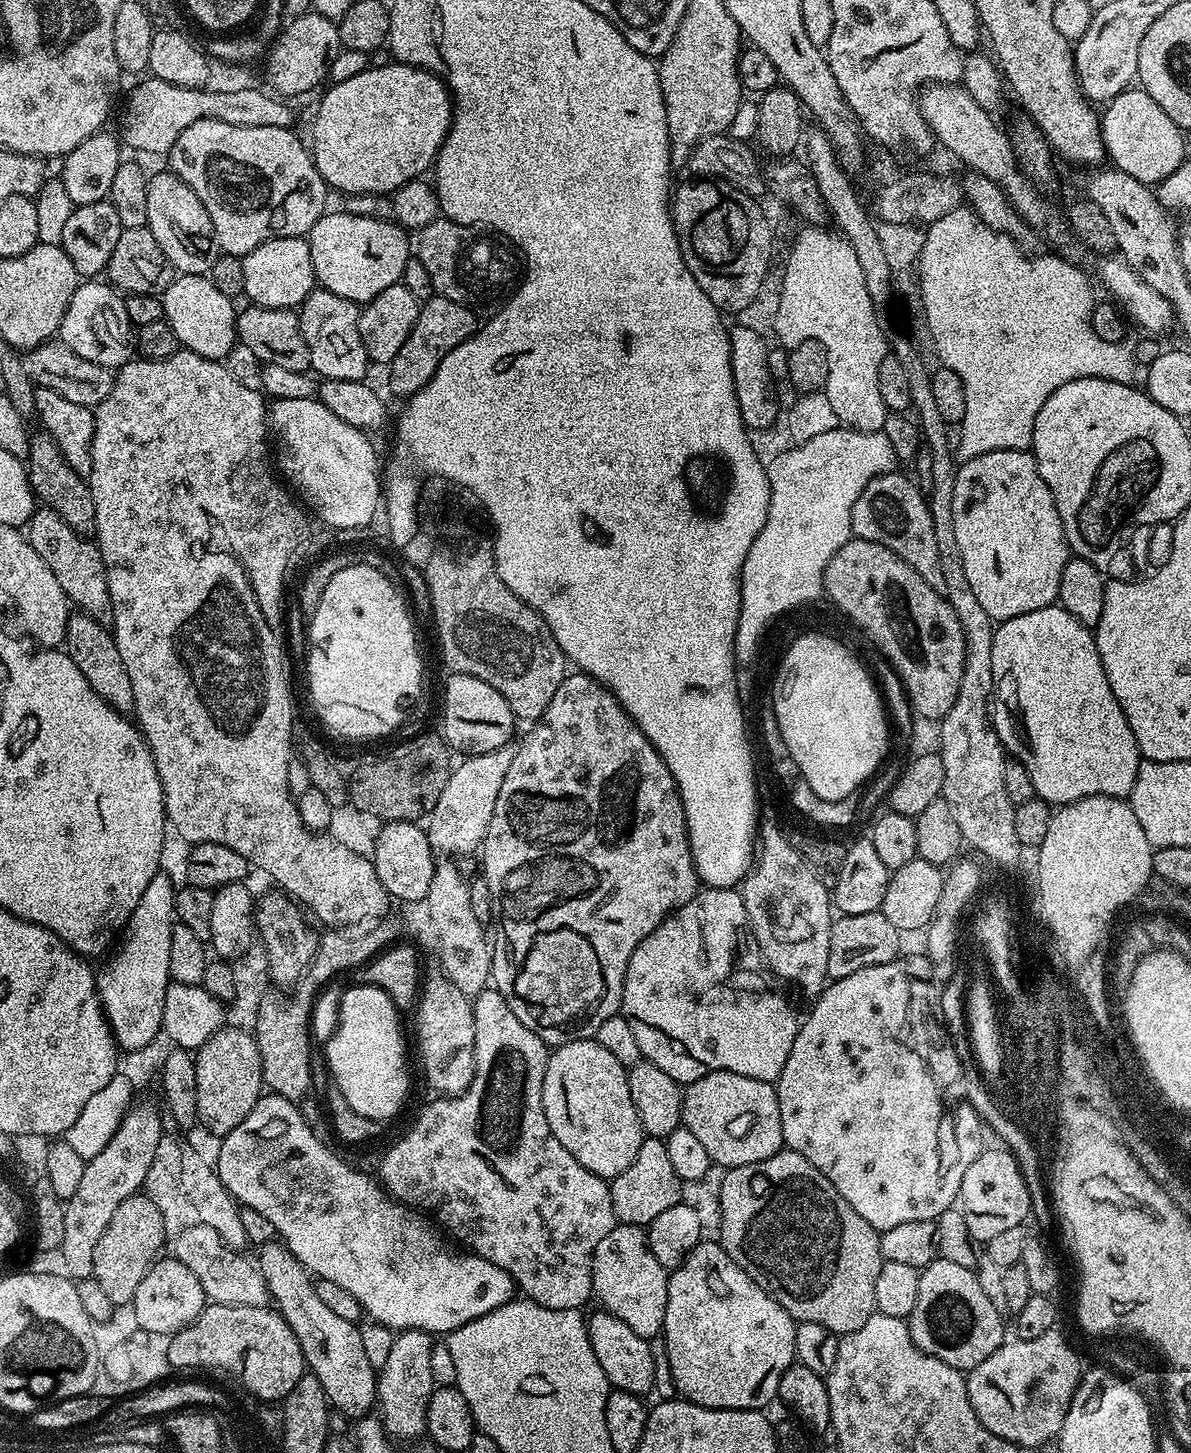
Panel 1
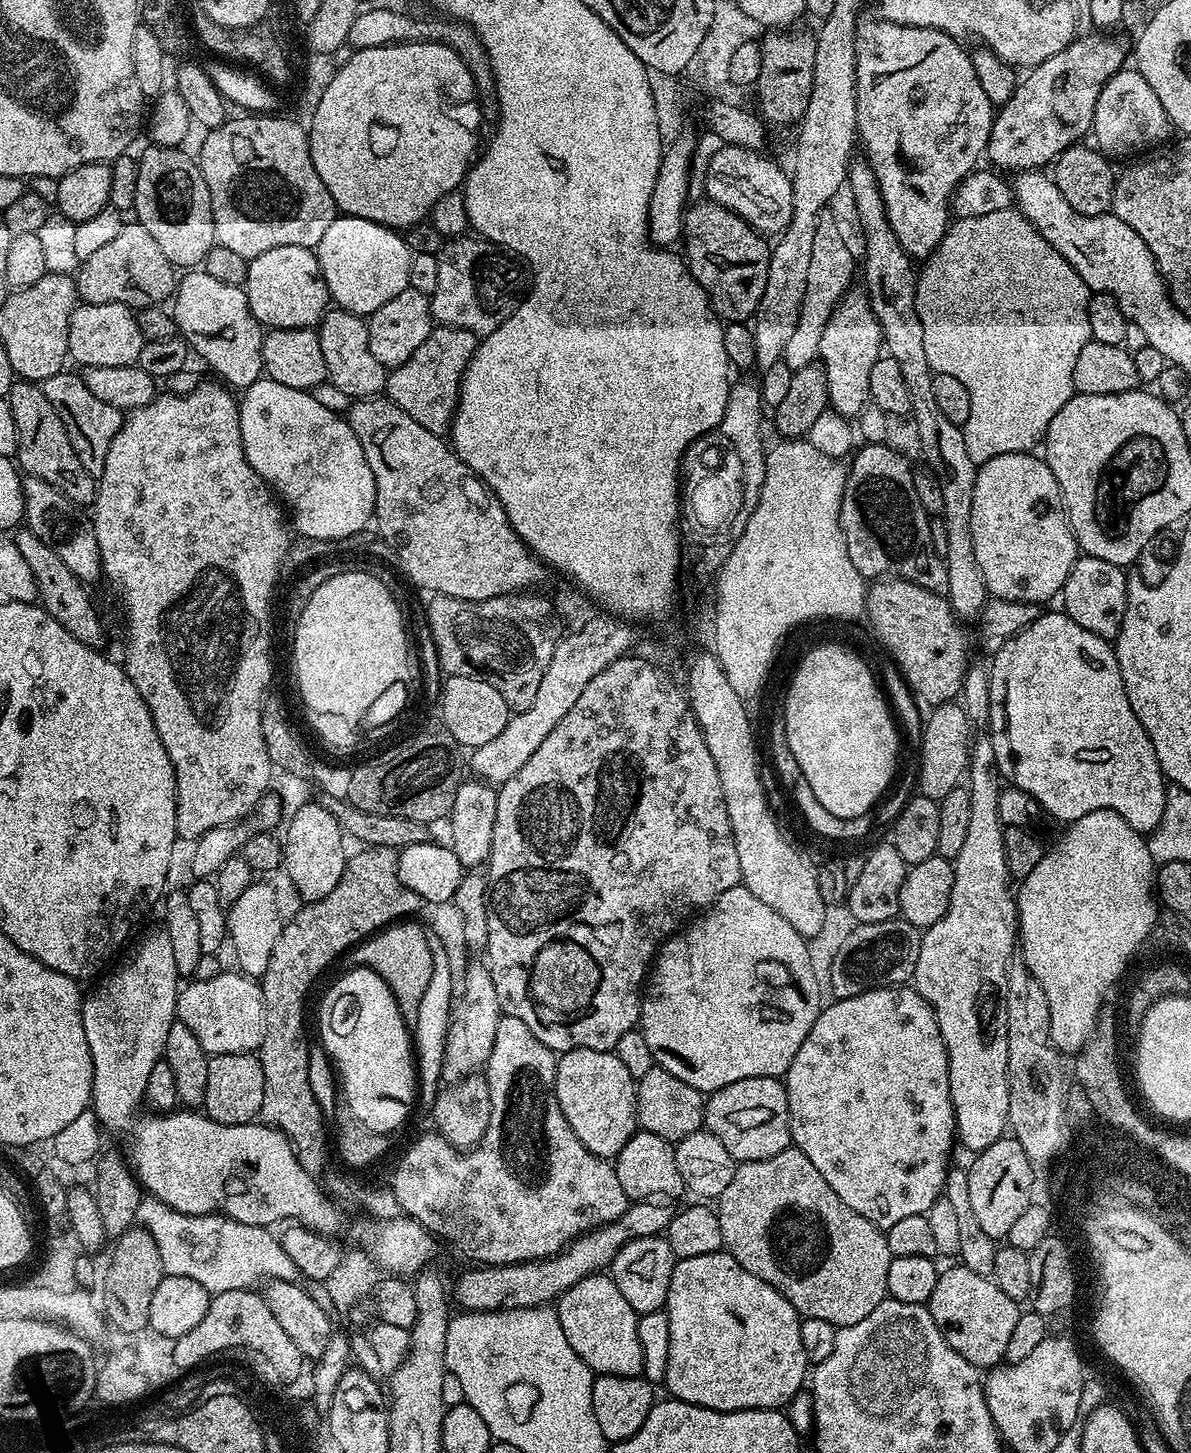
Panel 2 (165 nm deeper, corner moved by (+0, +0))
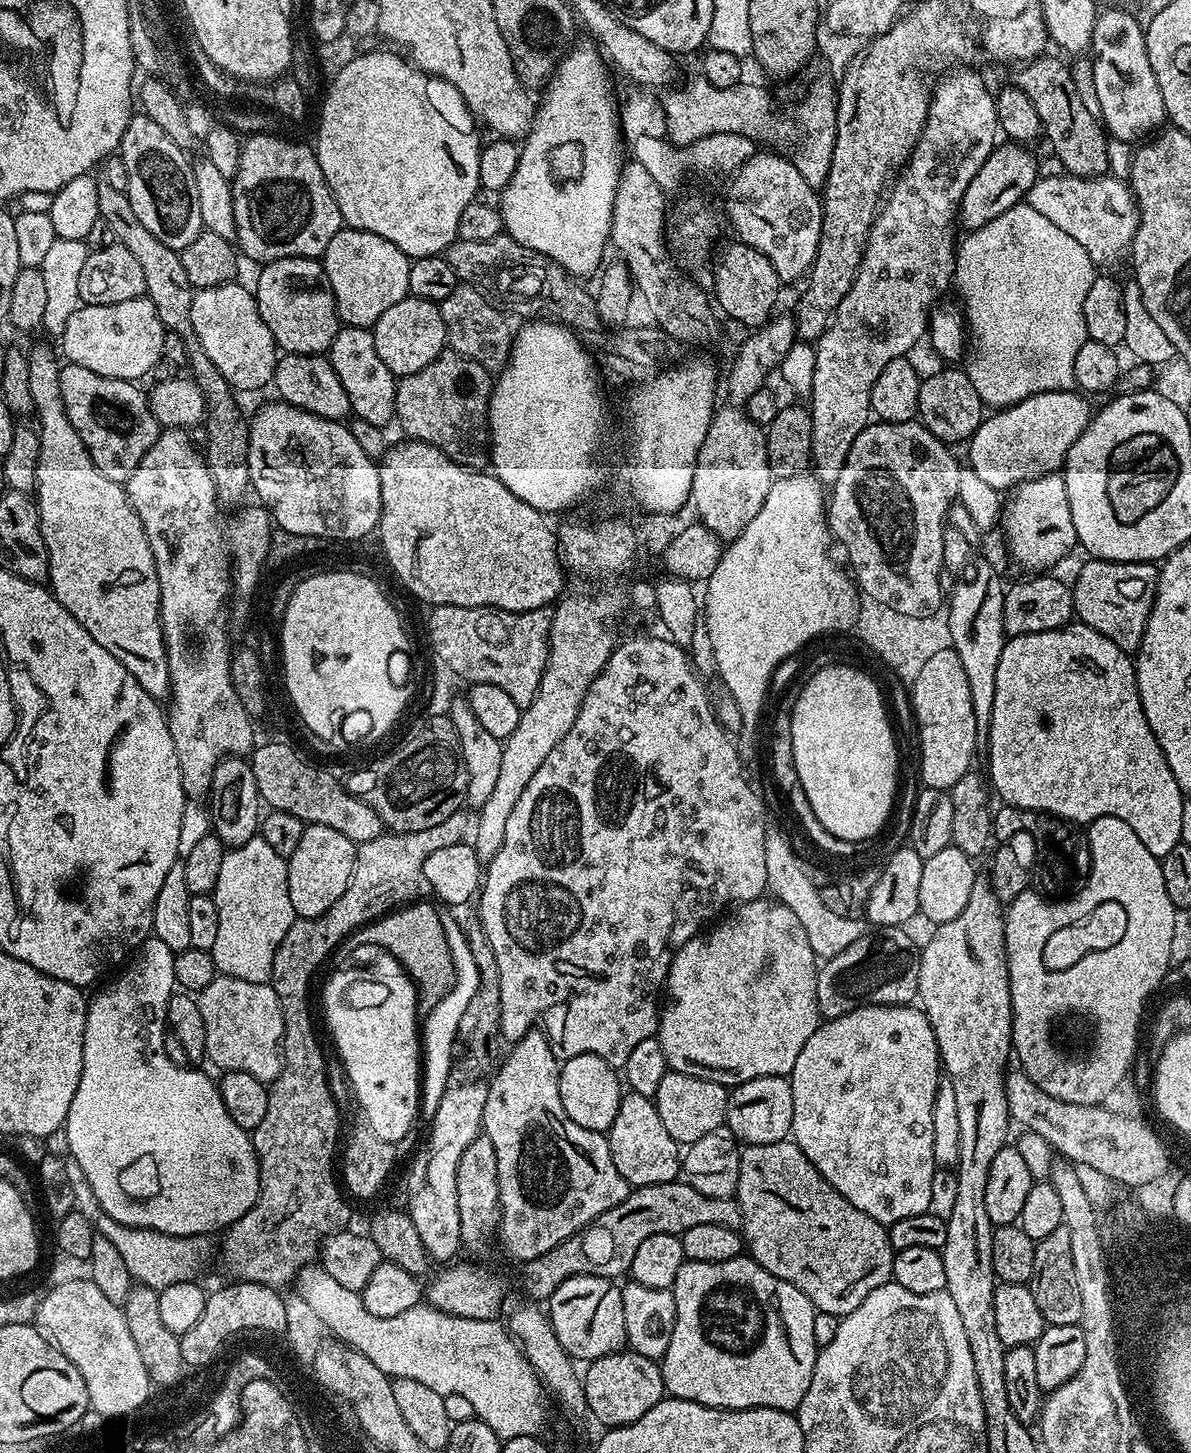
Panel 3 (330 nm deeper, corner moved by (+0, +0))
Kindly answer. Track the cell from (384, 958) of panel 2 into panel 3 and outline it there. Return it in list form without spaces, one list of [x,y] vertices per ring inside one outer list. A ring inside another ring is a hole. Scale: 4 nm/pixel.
[[[413,902],[405,904],[380,919],[364,925],[358,932],[352,933],[353,945],[373,943],[392,954],[396,960],[404,960],[400,966],[416,986],[416,1015],[426,1017],[442,998],[446,997],[454,986],[455,970],[450,956],[446,933],[442,930],[438,918],[438,907],[432,902]]]

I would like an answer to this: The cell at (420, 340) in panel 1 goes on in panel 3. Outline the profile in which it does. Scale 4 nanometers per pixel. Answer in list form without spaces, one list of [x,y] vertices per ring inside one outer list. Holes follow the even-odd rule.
[[[451,350],[441,352],[430,366],[422,366],[418,374],[401,376],[396,382],[396,414],[405,437],[421,440],[449,456],[467,468],[483,469],[489,463],[490,456],[486,449],[490,444],[488,429],[488,400],[492,396],[493,377],[470,358]]]

